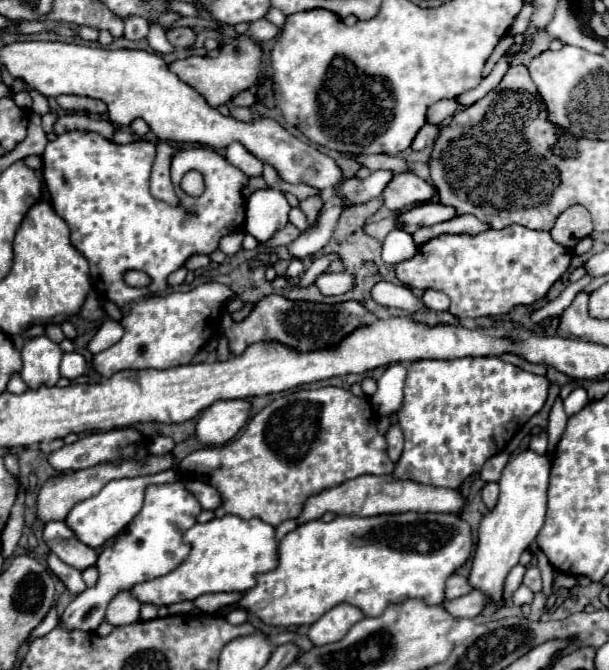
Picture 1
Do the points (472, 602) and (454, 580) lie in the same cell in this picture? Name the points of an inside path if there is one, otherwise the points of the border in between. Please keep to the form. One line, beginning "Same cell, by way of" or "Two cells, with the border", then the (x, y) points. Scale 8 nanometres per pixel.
Two cells, with the border (446, 600), (453, 600), (458, 599), (459, 597), (463, 597), (463, 595), (467, 595), (467, 593), (473, 591), (474, 588)

